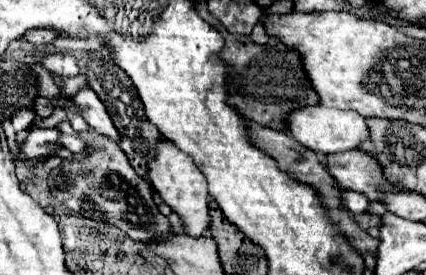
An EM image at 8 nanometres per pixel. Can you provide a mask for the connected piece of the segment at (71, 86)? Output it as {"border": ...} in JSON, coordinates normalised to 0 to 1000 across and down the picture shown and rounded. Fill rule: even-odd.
{"border":[[[181,273],[181,280],[167,280],[167,287],[153,287],[153,295],[143,295],[143,280],[124,280],[129,287],[129,302],[134,302],[134,316],[143,324],[143,338],[153,345],[153,353],[176,353],[190,324],[200,324],[200,316],[209,316],[209,295],[204,295],[204,273]]]}

